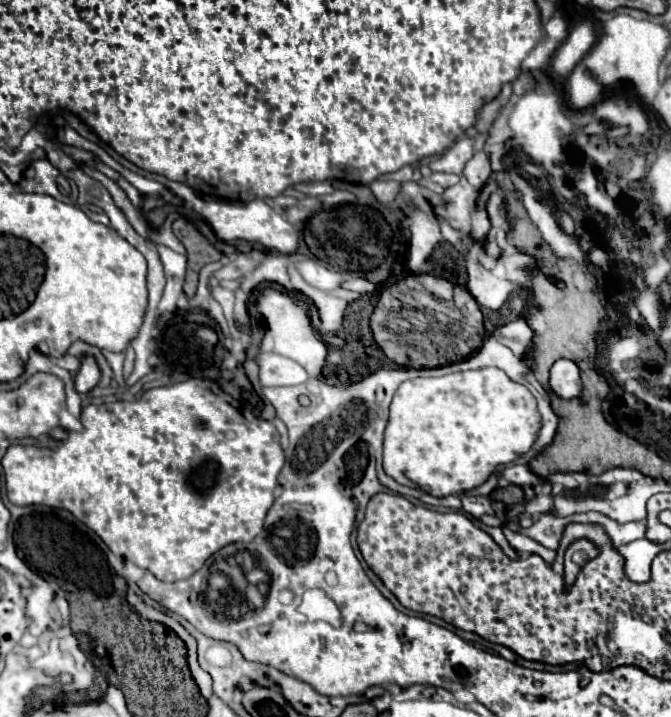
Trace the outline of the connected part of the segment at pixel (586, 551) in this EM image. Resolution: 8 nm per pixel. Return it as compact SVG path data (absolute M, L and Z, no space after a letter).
M578 540L566 550L566 556L564 556L564 586L566 586L566 590L574 584L574 576L576 576L574 562L584 564L584 562L592 560L596 554L598 554L598 548L588 540Z

